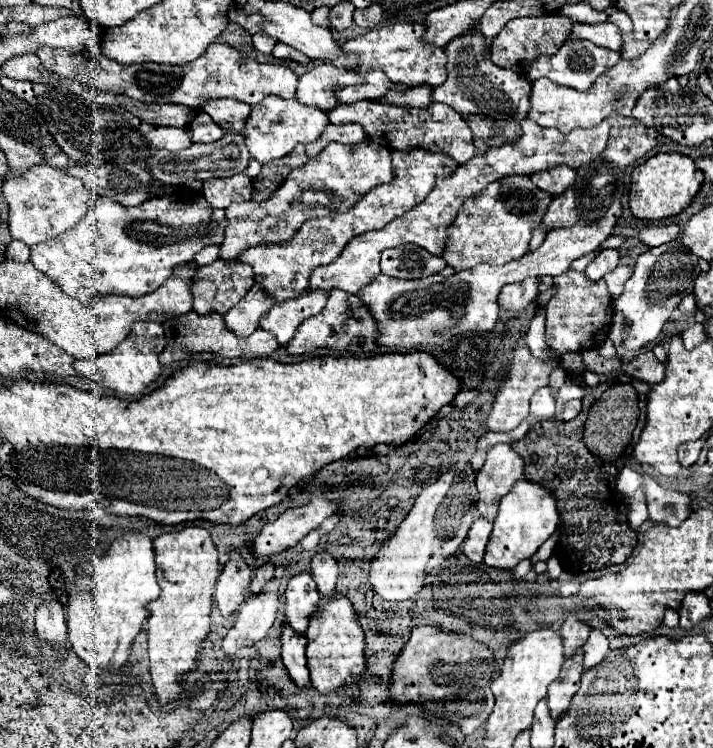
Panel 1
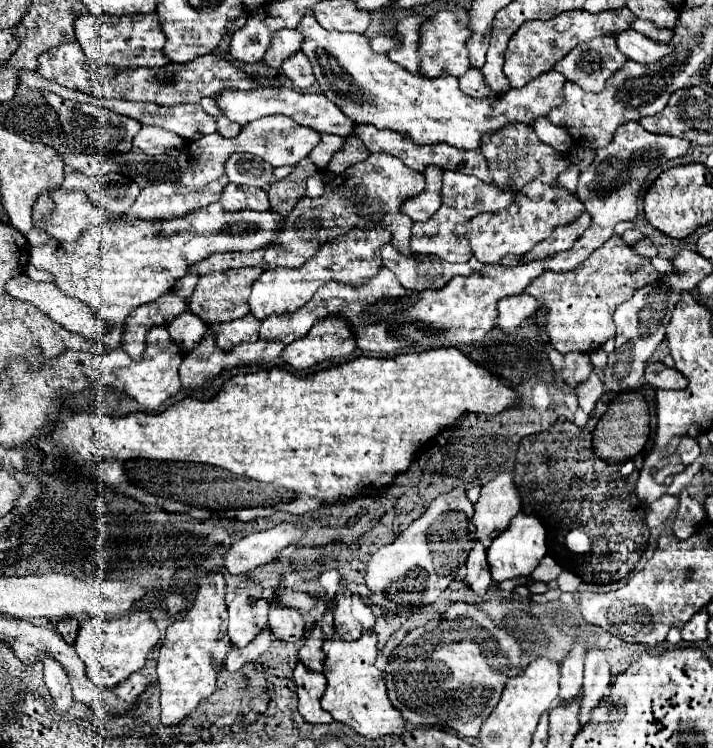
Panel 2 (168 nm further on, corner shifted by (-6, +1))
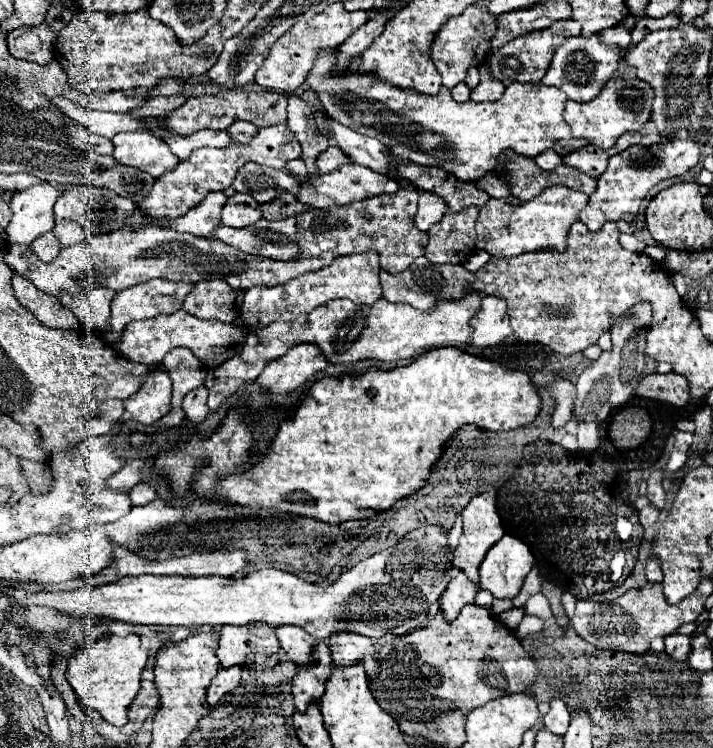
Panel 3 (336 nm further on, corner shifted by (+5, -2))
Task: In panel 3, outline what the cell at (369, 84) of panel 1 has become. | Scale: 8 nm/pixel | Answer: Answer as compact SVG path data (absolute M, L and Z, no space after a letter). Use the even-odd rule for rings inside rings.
M321 52L321 56L317 56L317 64L313 66L313 72L309 72L309 82L307 82L311 90L317 92L327 116L347 128L353 128L355 132L361 132L363 136L373 136L381 140L389 150L393 150L395 156L403 160L411 160L421 166L443 168L457 180L469 182L469 180L477 180L477 176L485 176L487 172L493 172L493 168L501 164L501 156L507 158L507 150L525 158L537 158L545 150L555 150L561 158L565 158L567 154L581 150L583 146L589 144L583 138L575 138L563 118L563 110L567 102L565 92L557 88L549 88L541 82L511 84L507 86L505 94L497 102L469 100L457 104L445 86L437 96L417 96L415 92L405 92L403 88L393 88L389 84L383 84L383 80L377 80L377 76L361 76L357 72L345 76L329 76L329 68L333 68L333 54L335 52Z

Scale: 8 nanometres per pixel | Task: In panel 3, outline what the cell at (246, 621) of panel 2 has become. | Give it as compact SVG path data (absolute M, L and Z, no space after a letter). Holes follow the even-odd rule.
M269 624L225 626L219 632L217 658L223 668L243 666L269 670L281 662L281 646L277 634Z

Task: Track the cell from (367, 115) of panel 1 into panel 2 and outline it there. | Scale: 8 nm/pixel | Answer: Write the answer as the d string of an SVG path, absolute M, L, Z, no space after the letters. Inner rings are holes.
M354 123L354 135L362 139L362 143L366 145L366 149L370 153L392 153L396 155L406 167L414 169L414 171L424 171L428 165L438 165L442 169L450 169L450 171L462 171L468 175L476 175L482 181L492 181L492 175L488 171L488 163L486 157L482 155L482 149L458 149L452 147L448 143L436 143L436 145L418 145L414 143L410 137L406 137L404 133L392 131L392 129L374 129L374 125L368 123Z

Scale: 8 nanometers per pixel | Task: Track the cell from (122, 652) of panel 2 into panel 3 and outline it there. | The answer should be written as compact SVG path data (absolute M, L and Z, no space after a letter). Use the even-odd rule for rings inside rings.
M137 634L125 638L109 636L97 640L97 644L93 644L91 648L81 648L77 656L71 656L67 664L67 682L71 684L79 702L85 704L85 708L97 712L113 726L125 726L129 720L127 708L141 690L141 670L145 668L145 662L147 650L141 648L141 640Z

